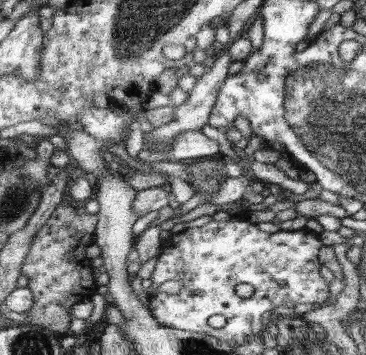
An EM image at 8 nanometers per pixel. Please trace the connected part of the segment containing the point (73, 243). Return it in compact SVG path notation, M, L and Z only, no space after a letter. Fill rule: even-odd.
M62 199L54 213L50 215L44 227L40 228L30 241L28 255L22 265L22 274L28 276L27 287L34 292L34 305L25 313L24 325L35 325L51 330L60 335L69 334L69 325L72 318L70 308L74 304L90 301L90 296L97 292L96 280L94 280L94 268L86 256L86 248L94 242L95 228L99 222L99 216L85 212L78 214L76 206L72 203L64 203Z

